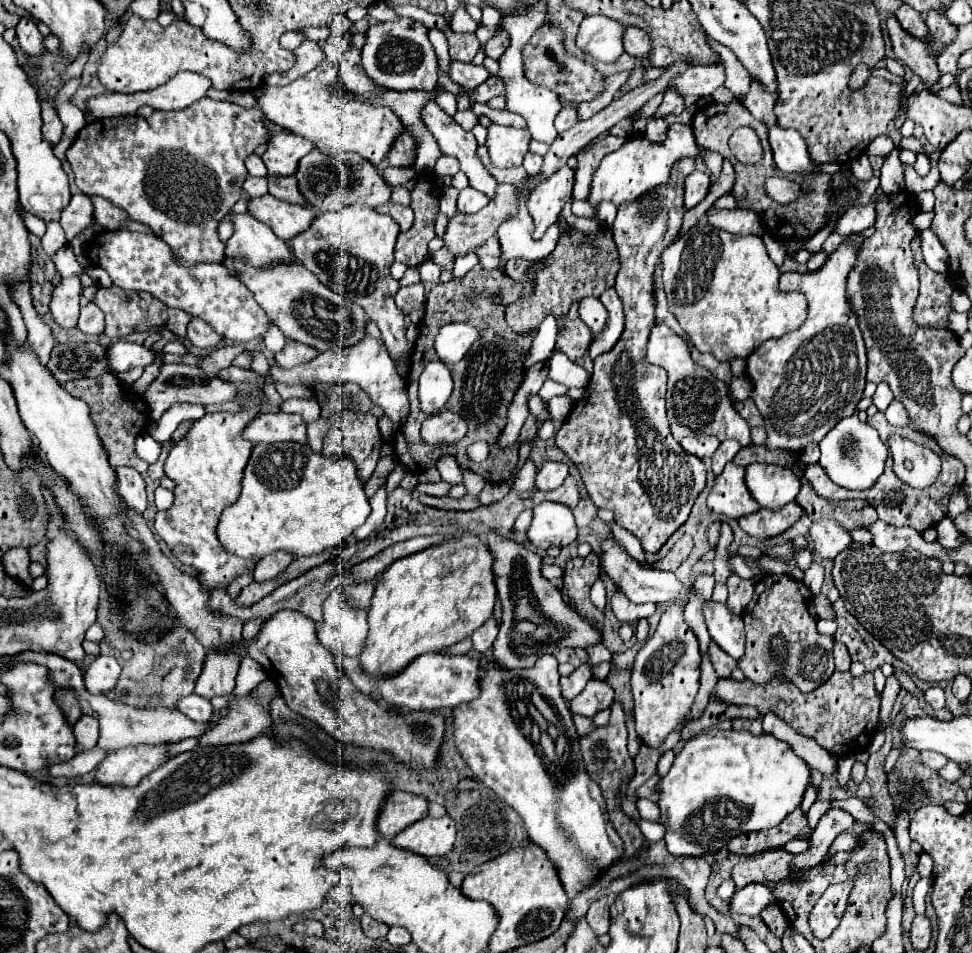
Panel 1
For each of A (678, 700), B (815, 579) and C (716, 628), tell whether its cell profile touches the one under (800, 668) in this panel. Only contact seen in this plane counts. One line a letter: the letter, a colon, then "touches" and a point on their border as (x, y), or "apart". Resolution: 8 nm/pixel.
A: apart
B: touches (808, 588)
C: touches (745, 638)

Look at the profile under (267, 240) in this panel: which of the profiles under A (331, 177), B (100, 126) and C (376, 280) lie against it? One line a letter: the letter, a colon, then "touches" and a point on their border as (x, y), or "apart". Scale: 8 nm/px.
A: apart
B: touches (223, 250)
C: touches (291, 251)

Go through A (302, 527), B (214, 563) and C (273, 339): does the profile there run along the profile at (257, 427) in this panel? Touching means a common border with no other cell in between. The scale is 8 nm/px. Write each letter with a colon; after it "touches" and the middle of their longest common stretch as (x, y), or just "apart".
A: touches (282, 441)
B: touches (243, 428)
C: apart

